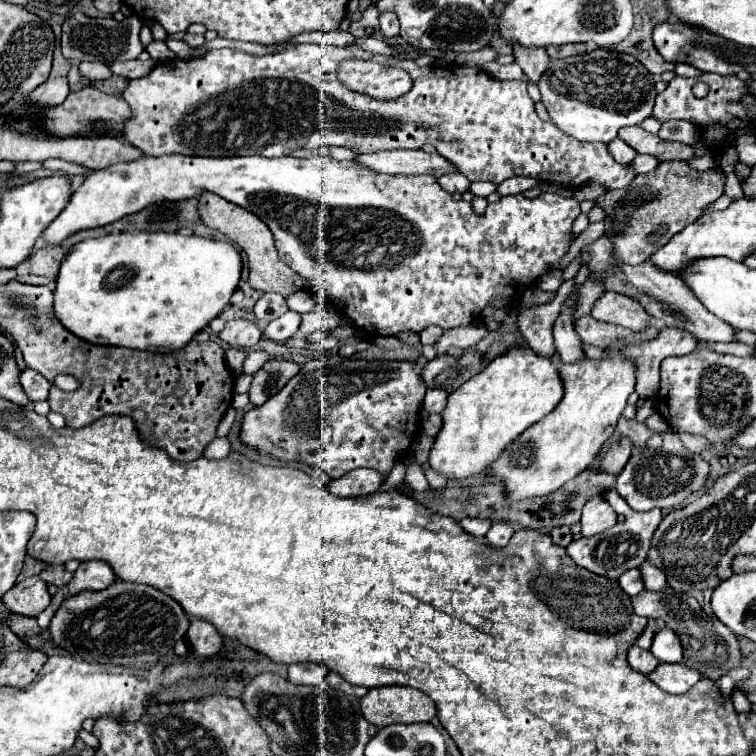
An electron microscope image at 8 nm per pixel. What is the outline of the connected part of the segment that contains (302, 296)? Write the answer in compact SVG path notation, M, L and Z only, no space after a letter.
M302 290L288 298L288 306L290 306L290 310L296 310L296 312L310 312L316 306L316 298L312 292Z

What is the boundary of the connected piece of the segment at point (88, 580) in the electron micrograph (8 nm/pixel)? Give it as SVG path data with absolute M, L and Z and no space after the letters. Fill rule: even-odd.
M88 560L88 562L80 562L68 588L70 594L78 594L82 590L104 590L114 582L116 582L116 574L106 562Z

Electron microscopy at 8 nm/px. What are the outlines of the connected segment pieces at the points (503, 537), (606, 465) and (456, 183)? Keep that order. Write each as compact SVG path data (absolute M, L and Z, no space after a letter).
M494 522L492 528L490 528L488 534L486 534L486 542L488 542L490 546L494 546L494 548L504 548L504 546L510 542L512 534L514 534L514 528L512 528L510 524Z
M622 438L618 442L612 442L604 458L600 460L600 470L606 474L618 476L622 468L626 466L626 460L632 456L632 442L628 438Z
M454 172L454 174L446 174L438 180L438 184L450 192L450 194L464 194L468 188L470 188L470 180L466 180L466 176L462 176L460 172Z

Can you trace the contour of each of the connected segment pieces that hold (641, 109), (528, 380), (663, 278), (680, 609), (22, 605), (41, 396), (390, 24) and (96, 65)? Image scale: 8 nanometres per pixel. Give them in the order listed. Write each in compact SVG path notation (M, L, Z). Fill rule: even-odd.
M604 54L604 58L600 58L600 60L594 60L594 58L554 60L550 64L550 68L542 74L538 88L542 94L542 104L546 106L546 110L550 114L550 120L564 134L568 134L580 142L604 142L604 144L612 142L622 126L642 124L648 116L652 116L654 100L658 96L652 74L646 72L646 68L642 68L642 64L638 64L638 60L634 60L634 56L626 56L626 54L612 54L612 56Z
M530 346L526 348L510 348L510 352L504 352L502 356L494 358L478 376L464 382L458 390L454 390L448 398L448 406L442 412L444 424L440 434L436 436L436 442L430 450L430 466L446 476L456 478L468 478L472 474L484 472L484 468L498 458L498 454L514 442L528 426L536 424L544 416L548 416L558 402L562 400L562 378L558 376L558 366L552 358L538 356Z
M606 234L602 238L598 238L596 244L586 246L578 254L578 258L580 258L582 266L588 266L588 270L590 270L588 278L600 282L604 286L604 290L614 290L614 292L620 292L620 294L626 294L626 296L638 300L646 308L646 312L650 316L654 316L656 320L664 322L664 326L682 328L704 342L730 344L736 340L736 328L732 328L718 316L710 314L700 304L700 300L692 294L692 290L682 280L678 280L678 276L674 276L672 272L662 272L662 268L654 268L654 264L650 264L650 262L642 262L638 266L622 264L614 256L614 248L610 248L610 240L606 240ZM590 254L592 254L592 258L590 258Z
M664 588L662 592L642 590L638 596L632 598L632 606L634 606L634 612L638 616L662 618L666 622L666 626L672 628L682 642L682 648L684 648L682 662L686 666L698 670L704 678L716 680L724 672L740 666L742 654L740 654L740 646L738 646L734 632L730 632L730 628L726 628L718 618L706 616L706 612L700 608L700 604L694 596L678 594L672 588Z
M40 576L24 578L22 582L16 582L4 596L2 602L6 608L20 616L36 616L50 604L48 586Z
M24 370L20 374L20 384L26 392L26 396L32 400L32 402L38 402L38 400L46 400L48 398L48 390L50 390L50 384L44 380L44 376L40 376L38 372L34 370Z
M382 12L380 14L380 30L386 38L394 38L398 36L400 24L398 24L398 16L394 16L394 12Z
M80 62L78 64L78 70L84 78L88 78L90 82L96 82L96 80L106 80L112 76L110 68L102 62Z

